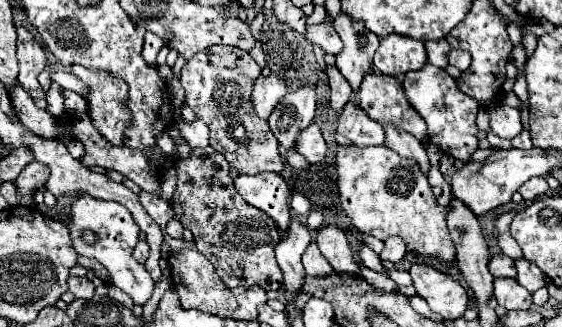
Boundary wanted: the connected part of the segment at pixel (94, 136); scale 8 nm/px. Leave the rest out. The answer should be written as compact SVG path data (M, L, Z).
M61 90L61 94L63 94L63 98L65 98L65 110L73 116L73 134L75 134L75 138L81 140L81 144L85 146L85 156L83 156L81 162L83 162L87 168L91 168L91 166L101 166L101 168L117 170L117 172L121 172L125 178L129 178L131 182L135 182L141 190L159 194L159 192L161 192L159 178L153 178L153 176L151 176L149 164L147 164L143 152L141 152L141 150L127 148L126 146L114 146L107 140L103 140L103 138L97 134L97 130L91 126L91 120L89 120L87 110L85 110L85 100L83 100L83 96L79 96L79 94L73 92L73 90Z

